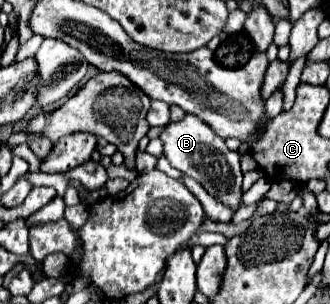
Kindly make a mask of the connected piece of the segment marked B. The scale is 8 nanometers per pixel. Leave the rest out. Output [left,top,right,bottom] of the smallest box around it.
[159,113,243,207]

